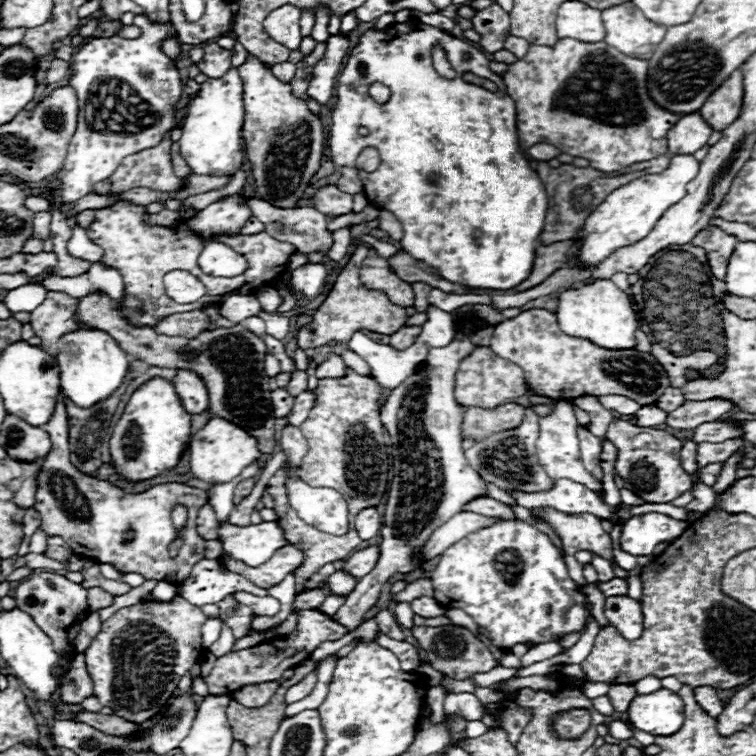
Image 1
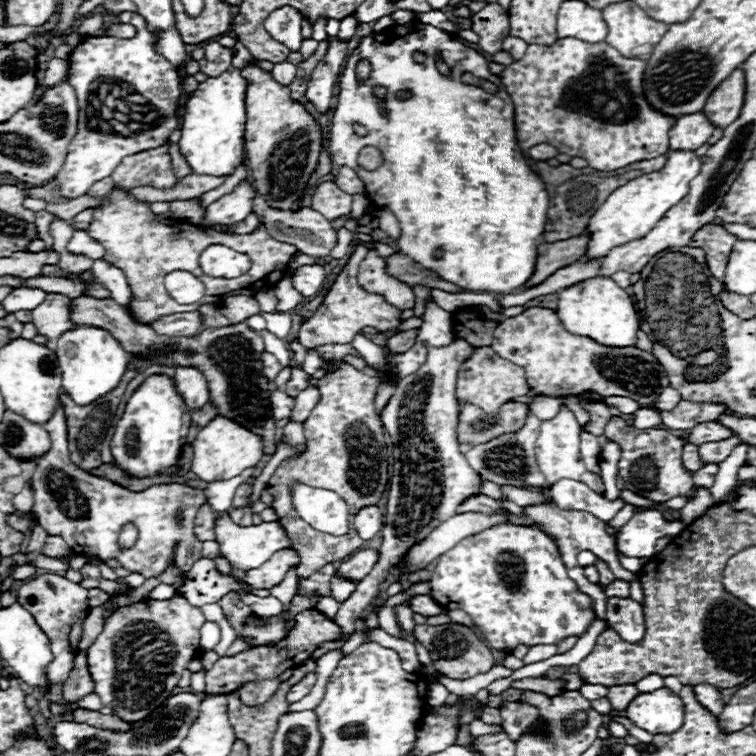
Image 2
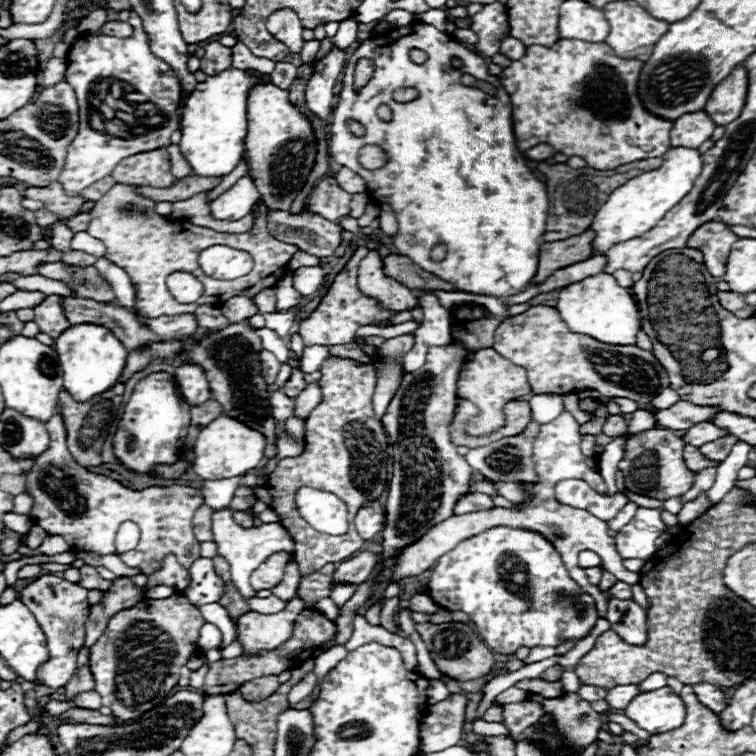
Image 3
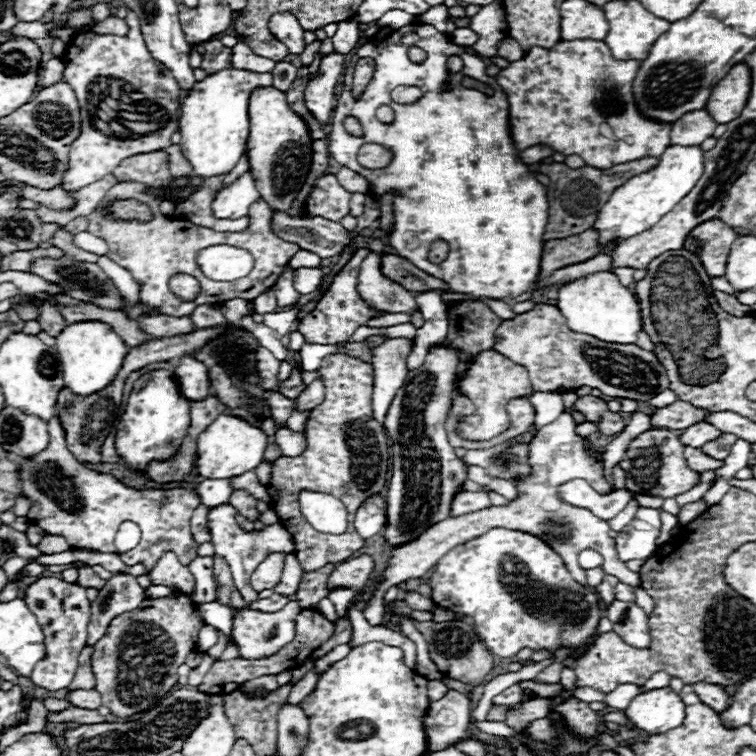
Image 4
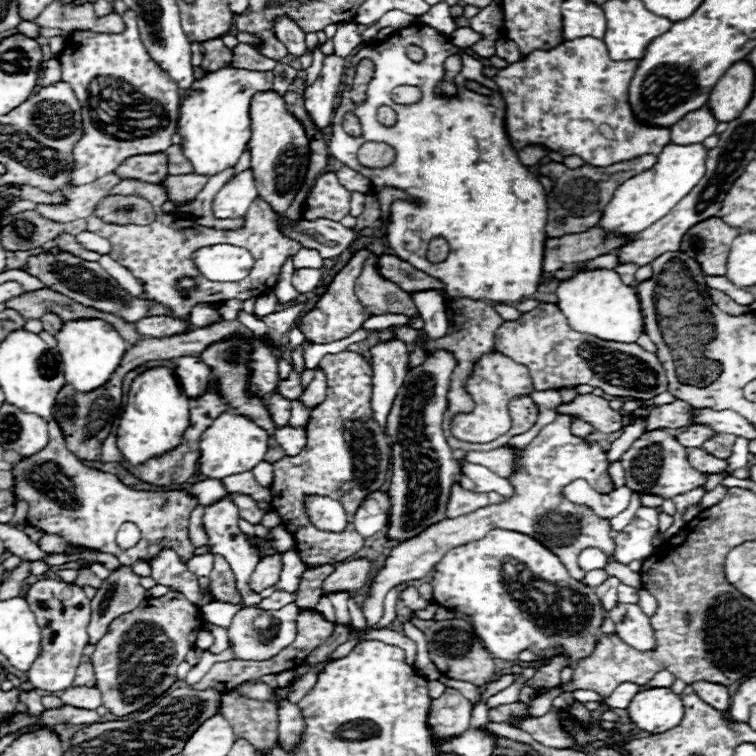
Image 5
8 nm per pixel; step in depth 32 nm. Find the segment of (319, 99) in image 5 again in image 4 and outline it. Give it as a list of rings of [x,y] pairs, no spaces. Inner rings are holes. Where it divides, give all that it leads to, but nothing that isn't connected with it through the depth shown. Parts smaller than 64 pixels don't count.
[[[332,52],[326,54],[320,62],[320,70],[318,74],[308,82],[306,86],[306,106],[308,110],[314,114],[314,118],[322,124],[326,124],[336,108],[336,90],[338,90],[338,82],[344,74],[344,64],[346,64],[346,56]]]

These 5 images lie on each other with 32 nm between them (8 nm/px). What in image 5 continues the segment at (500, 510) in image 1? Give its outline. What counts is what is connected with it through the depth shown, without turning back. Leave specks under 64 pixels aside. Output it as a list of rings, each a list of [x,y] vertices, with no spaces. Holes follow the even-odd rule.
[[[456,486],[456,490],[452,490],[452,502],[448,504],[448,516],[462,516],[468,512],[474,512],[478,508],[488,506],[488,494],[486,492],[468,492],[460,486]]]

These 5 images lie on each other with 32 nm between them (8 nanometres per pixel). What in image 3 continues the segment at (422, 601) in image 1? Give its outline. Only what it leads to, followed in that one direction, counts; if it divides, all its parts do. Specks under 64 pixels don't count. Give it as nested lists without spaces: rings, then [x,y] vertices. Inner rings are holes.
[[[412,594],[408,600],[408,608],[422,614],[436,614],[440,610],[440,606],[426,594]]]

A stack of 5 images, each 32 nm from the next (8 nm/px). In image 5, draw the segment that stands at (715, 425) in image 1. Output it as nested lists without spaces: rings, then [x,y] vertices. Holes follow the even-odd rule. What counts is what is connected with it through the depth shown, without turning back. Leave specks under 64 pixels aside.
[[[694,424],[694,426],[688,426],[686,428],[686,432],[682,432],[680,436],[676,436],[678,438],[678,442],[682,444],[682,446],[686,446],[686,448],[700,448],[706,440],[710,440],[712,436],[716,436],[718,432],[714,432],[712,428],[708,428],[708,426],[698,426],[698,424]]]

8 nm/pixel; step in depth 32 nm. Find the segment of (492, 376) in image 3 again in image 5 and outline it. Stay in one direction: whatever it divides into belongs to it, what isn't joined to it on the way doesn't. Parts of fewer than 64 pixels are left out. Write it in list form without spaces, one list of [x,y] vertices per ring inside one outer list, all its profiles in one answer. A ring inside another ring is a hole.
[[[498,352],[482,354],[480,360],[474,364],[470,378],[464,384],[466,392],[472,396],[476,408],[472,414],[458,414],[452,424],[452,434],[460,440],[468,442],[490,442],[498,436],[502,436],[510,428],[510,416],[508,416],[508,402],[522,394],[532,394],[534,386],[530,380],[530,372],[526,366],[512,362],[508,356]]]

